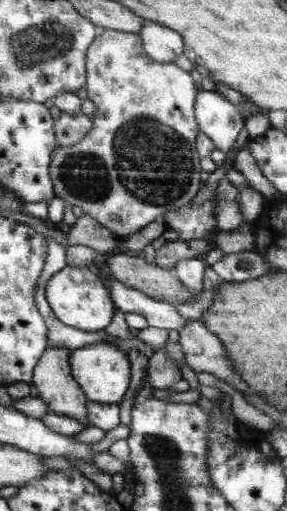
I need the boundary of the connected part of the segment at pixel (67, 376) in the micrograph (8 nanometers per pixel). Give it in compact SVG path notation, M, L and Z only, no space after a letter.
M50 346L49 351L45 352L41 363L37 366L33 385L36 393L49 404L51 411L92 425L90 423L91 399L86 390L83 389L83 386L77 381L75 375L73 375L72 352L71 348L65 348L65 346Z

